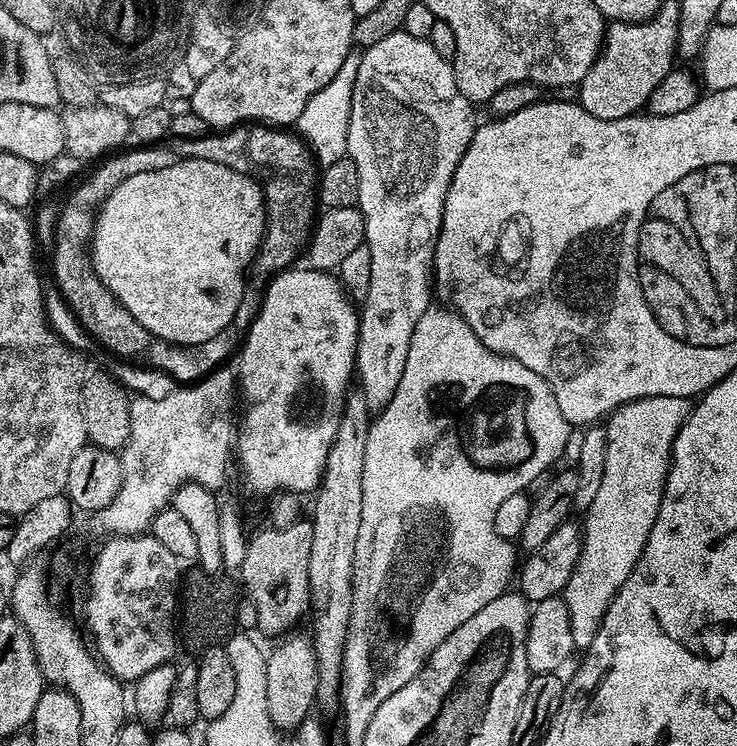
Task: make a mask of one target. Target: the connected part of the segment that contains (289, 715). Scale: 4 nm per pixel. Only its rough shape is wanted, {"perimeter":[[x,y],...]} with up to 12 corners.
{"perimeter":[[307,635],[266,656],[266,706],[281,730],[316,704],[316,649]]}

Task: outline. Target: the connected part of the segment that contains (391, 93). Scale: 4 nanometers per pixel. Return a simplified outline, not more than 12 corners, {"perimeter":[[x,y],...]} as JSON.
{"perimeter":[[403,30],[363,49],[347,159],[370,250],[355,375],[402,382],[477,109]]}

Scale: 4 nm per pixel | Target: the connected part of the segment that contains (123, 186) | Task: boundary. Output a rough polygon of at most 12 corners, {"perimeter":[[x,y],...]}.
{"perimeter":[[180,158],[114,186],[97,278],[153,338],[229,328],[257,181]]}

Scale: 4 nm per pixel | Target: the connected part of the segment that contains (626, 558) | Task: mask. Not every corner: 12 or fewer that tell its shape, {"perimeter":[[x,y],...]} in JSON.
{"perimeter":[[689,397],[607,417],[606,470],[562,593],[594,642],[658,518]]}

